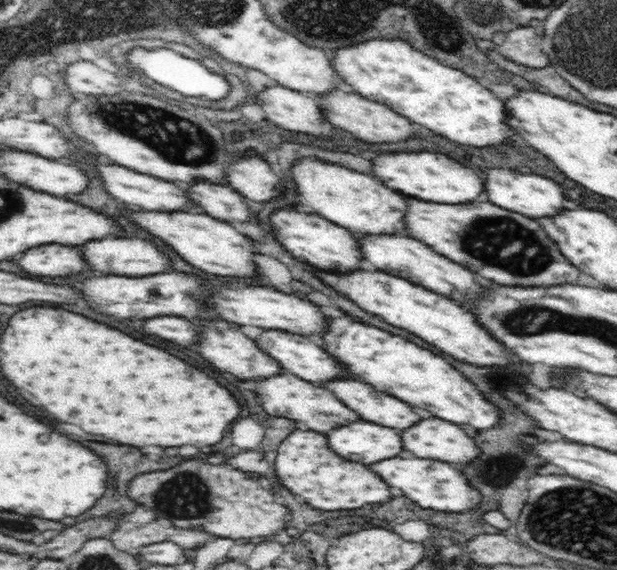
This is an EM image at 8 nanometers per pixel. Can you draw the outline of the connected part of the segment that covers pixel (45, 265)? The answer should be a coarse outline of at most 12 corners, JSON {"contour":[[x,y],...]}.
{"contour":[[42,245],[18,263],[26,273],[66,277],[84,271],[78,247]]}

